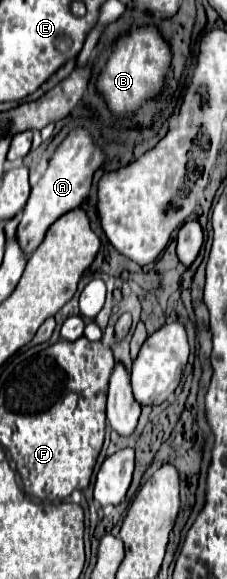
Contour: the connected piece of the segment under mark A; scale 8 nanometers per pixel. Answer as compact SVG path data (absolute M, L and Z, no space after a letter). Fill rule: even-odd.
M76 127L66 135L66 139L58 145L54 155L50 157L44 175L32 187L30 199L22 211L22 221L18 225L16 235L18 235L18 241L22 243L22 249L28 255L32 255L32 251L42 243L48 227L58 217L62 217L70 209L80 207L88 199L90 189L92 189L94 171L100 169L106 163L106 159L108 159L106 153L96 145L92 135L84 127Z

